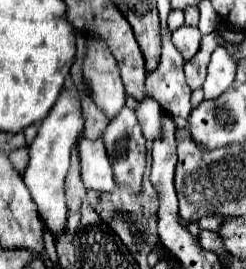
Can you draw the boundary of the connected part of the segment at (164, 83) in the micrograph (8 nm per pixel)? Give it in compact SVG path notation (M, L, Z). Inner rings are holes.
M171 29L161 37L159 69L147 75L147 93L173 117L187 119L191 113L191 89L183 77L183 57L171 41Z

